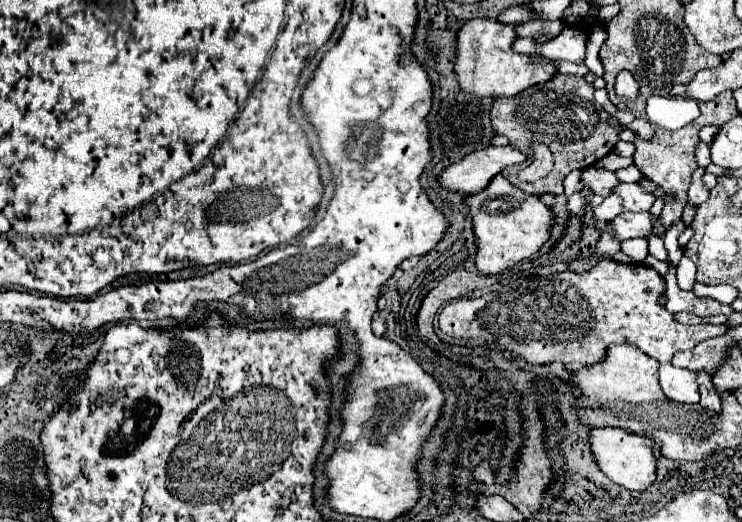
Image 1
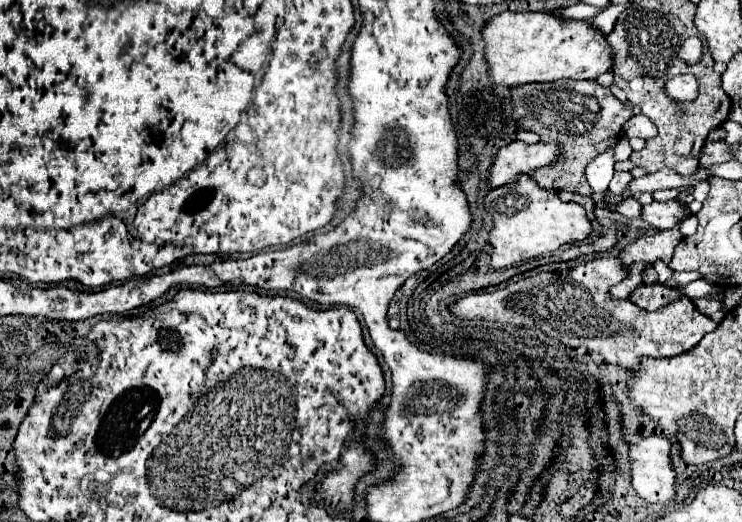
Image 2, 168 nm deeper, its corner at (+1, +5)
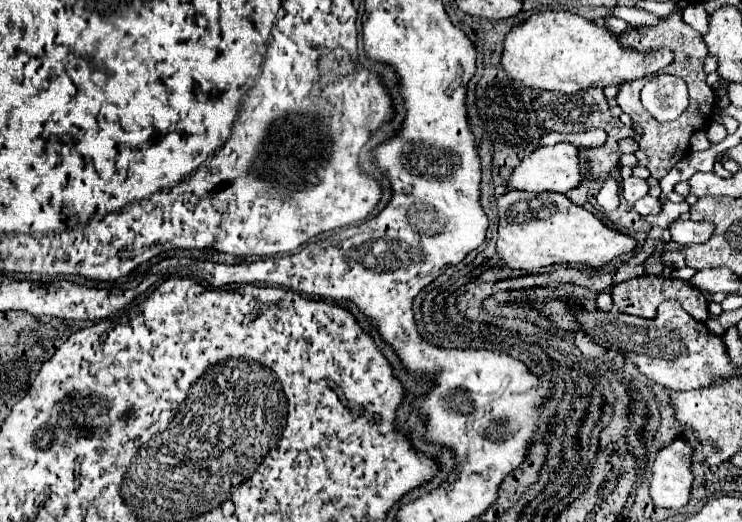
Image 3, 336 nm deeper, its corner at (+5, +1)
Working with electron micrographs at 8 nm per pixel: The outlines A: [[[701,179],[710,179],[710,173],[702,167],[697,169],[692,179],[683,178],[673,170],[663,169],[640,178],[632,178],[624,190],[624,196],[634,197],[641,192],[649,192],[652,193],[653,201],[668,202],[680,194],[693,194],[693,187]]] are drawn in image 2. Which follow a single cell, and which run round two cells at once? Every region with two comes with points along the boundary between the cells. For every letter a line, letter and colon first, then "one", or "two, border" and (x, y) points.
A: two, border (692, 187), (684, 185), (669, 187), (655, 190), (652, 193)

